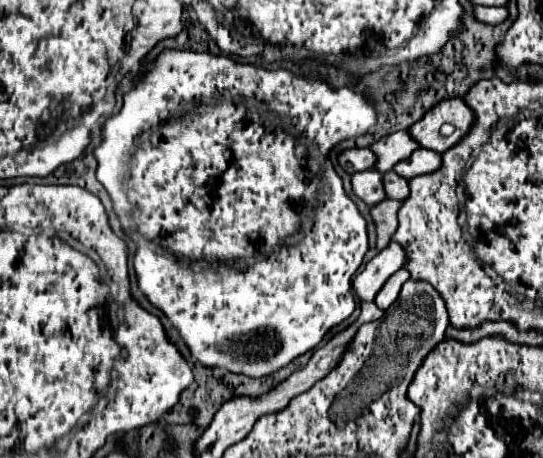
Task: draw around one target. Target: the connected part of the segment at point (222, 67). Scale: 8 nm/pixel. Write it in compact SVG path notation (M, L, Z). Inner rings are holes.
M162 50L156 56L156 60L146 64L146 74L136 82L136 86L124 94L120 112L110 116L102 126L102 142L94 150L94 156L98 160L96 178L110 194L110 200L112 200L114 212L120 218L122 230L138 246L134 254L138 288L142 290L142 294L148 298L152 306L164 312L164 316L172 322L182 342L190 348L190 354L202 366L224 368L232 374L244 374L250 378L274 374L278 368L284 368L294 358L314 350L322 342L328 330L342 324L356 310L354 294L350 290L350 280L360 268L364 254L368 252L368 230L366 230L364 216L360 214L354 200L344 192L340 176L334 172L332 164L328 162L328 152L342 140L358 138L372 132L376 124L378 124L378 112L364 92L356 92L350 86L342 86L334 90L326 80L320 80L320 78L300 76L290 70L264 70L256 64L238 64L228 56L216 56L210 52ZM146 128L158 128L158 130L148 138L144 138L142 132L146 132ZM310 154L314 154L320 162L314 162ZM168 238L172 242L172 252L166 248ZM238 336L246 336L246 352L230 350L232 340Z

